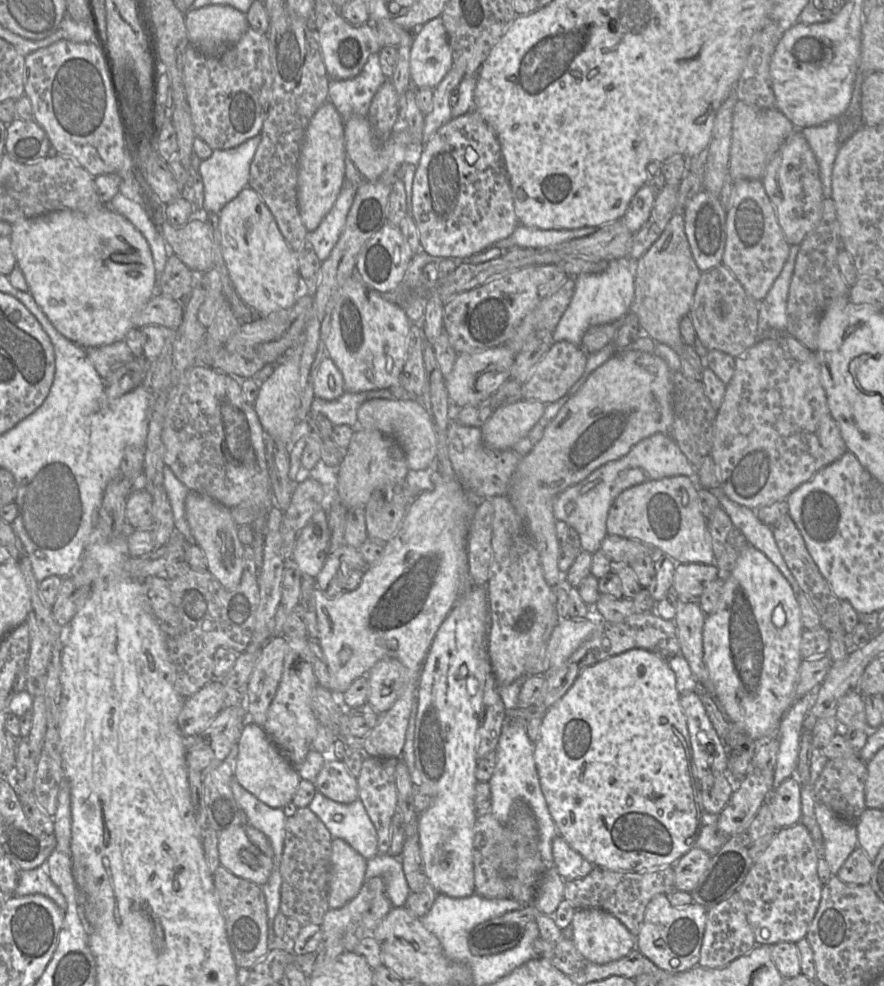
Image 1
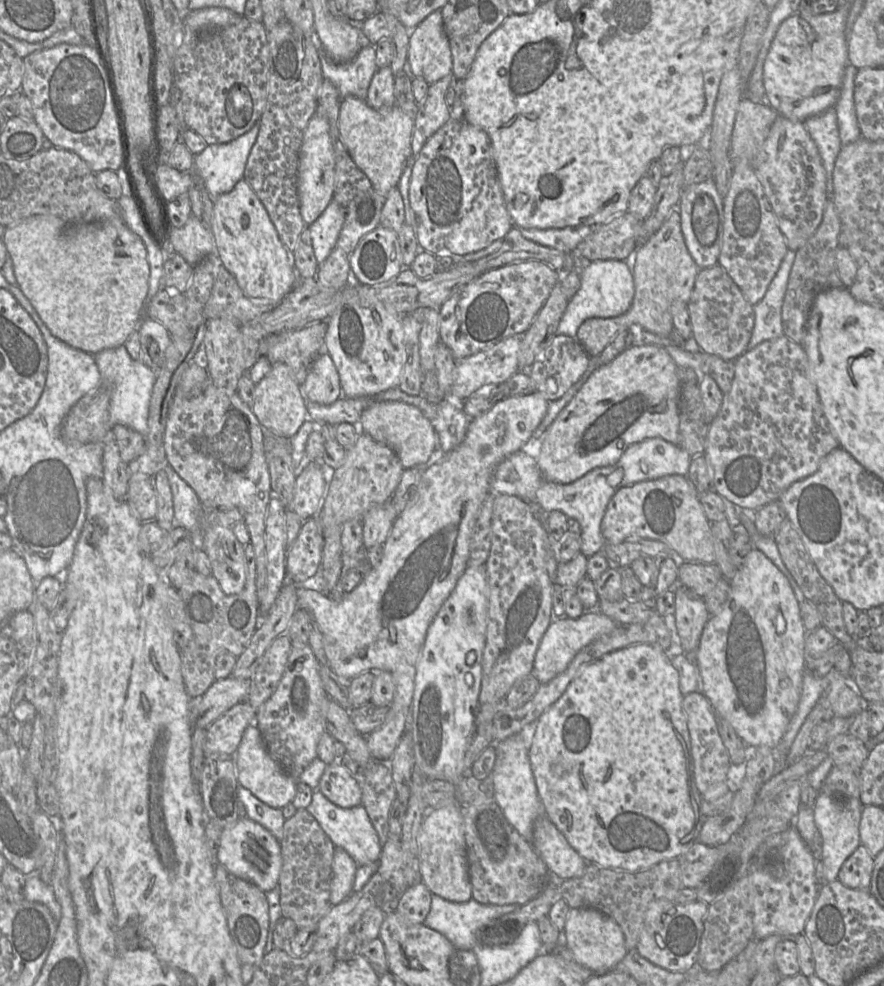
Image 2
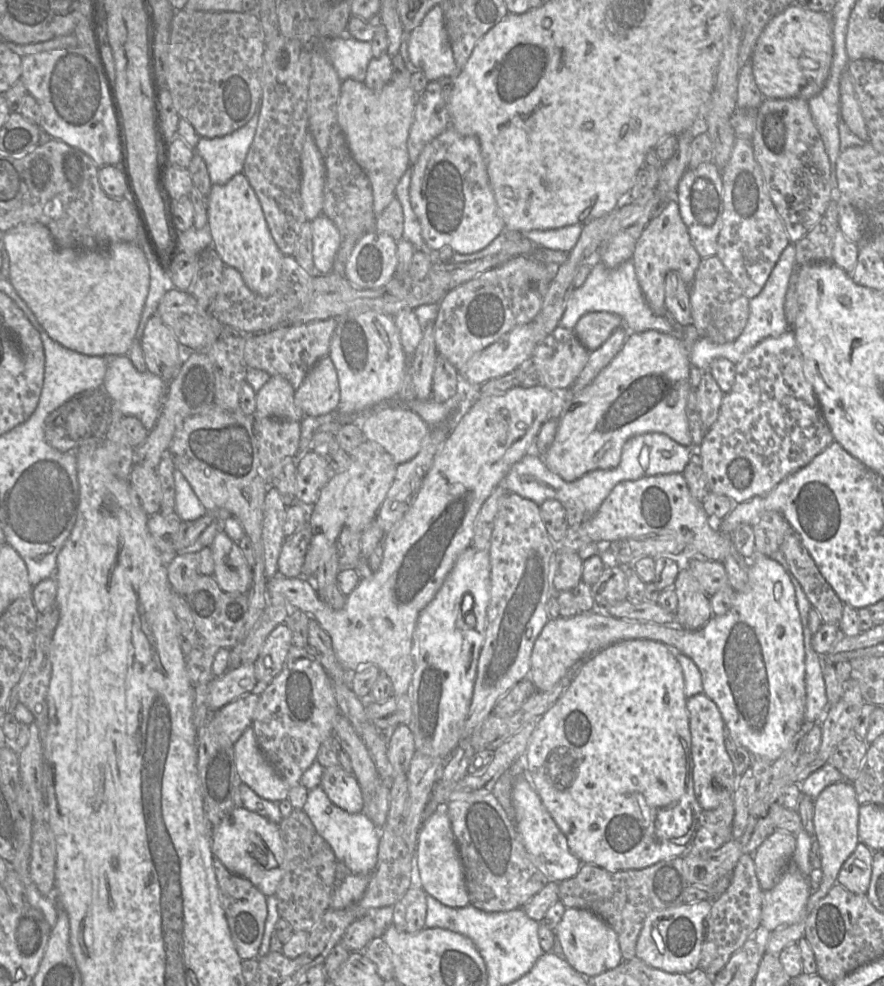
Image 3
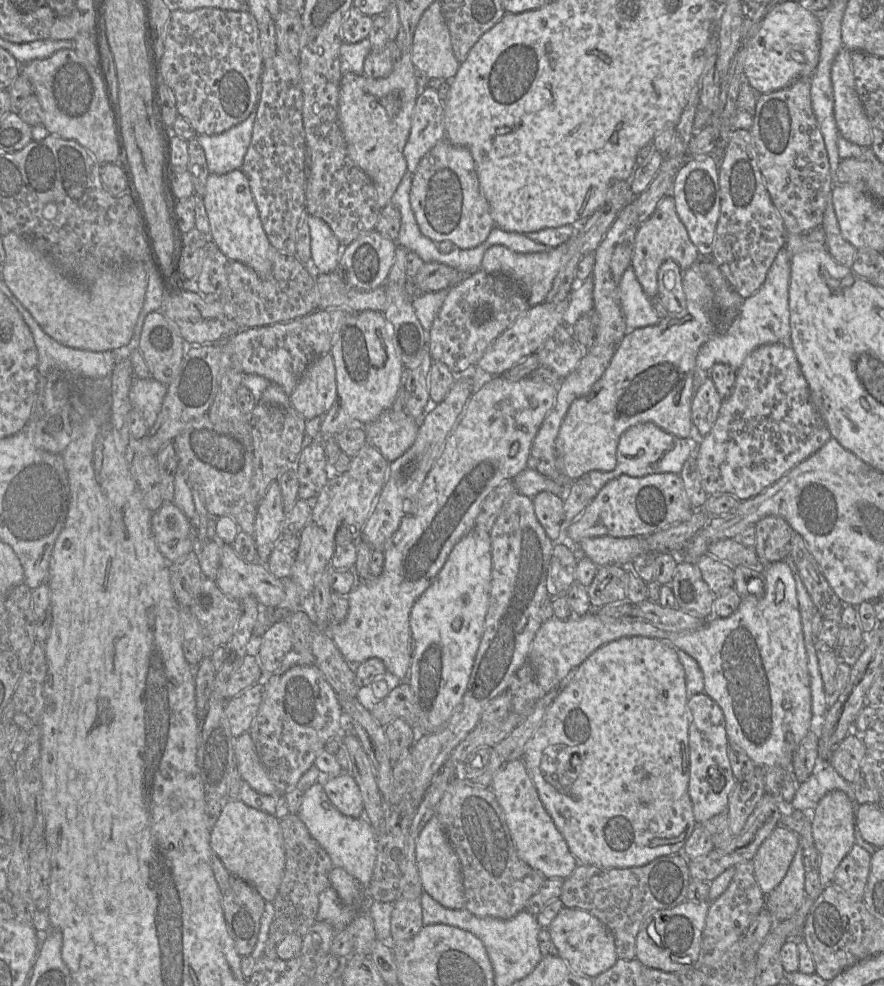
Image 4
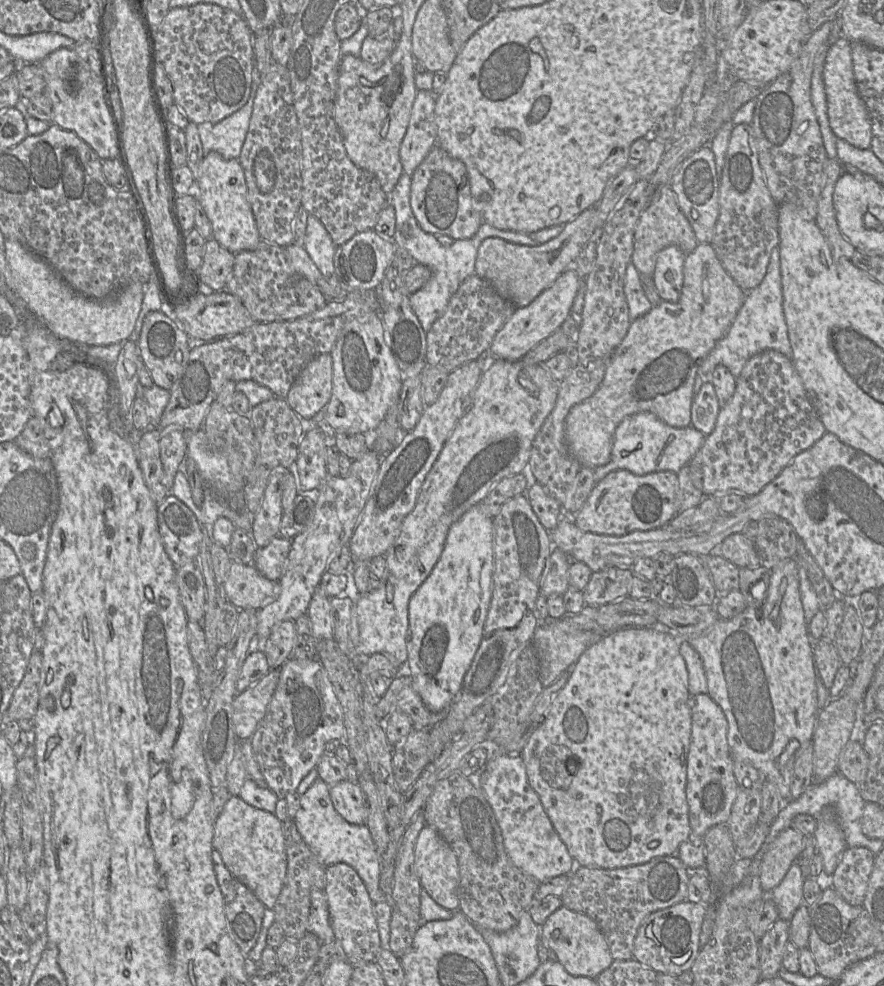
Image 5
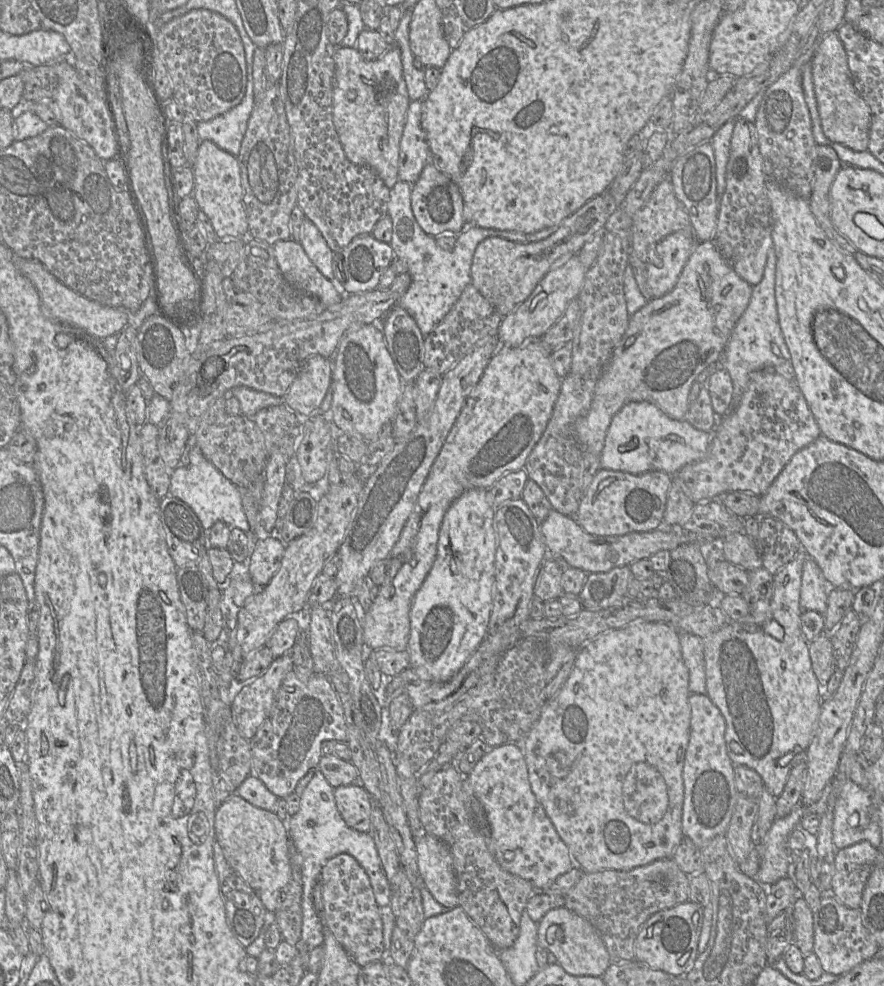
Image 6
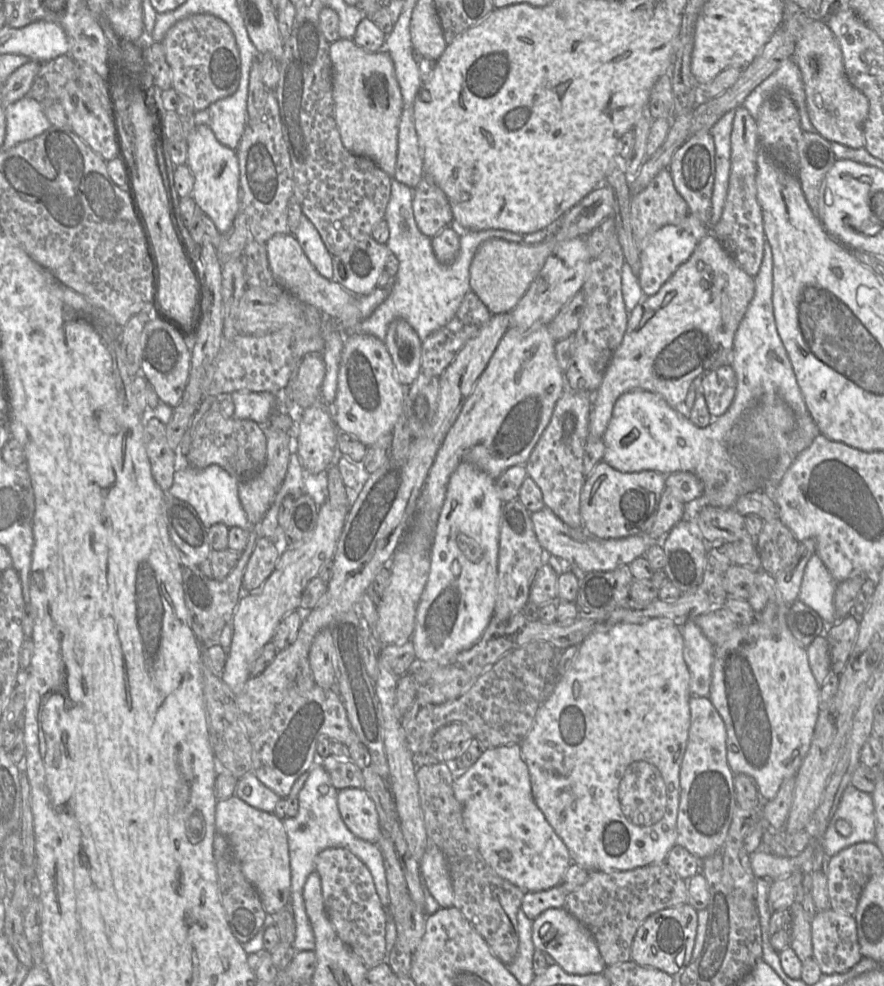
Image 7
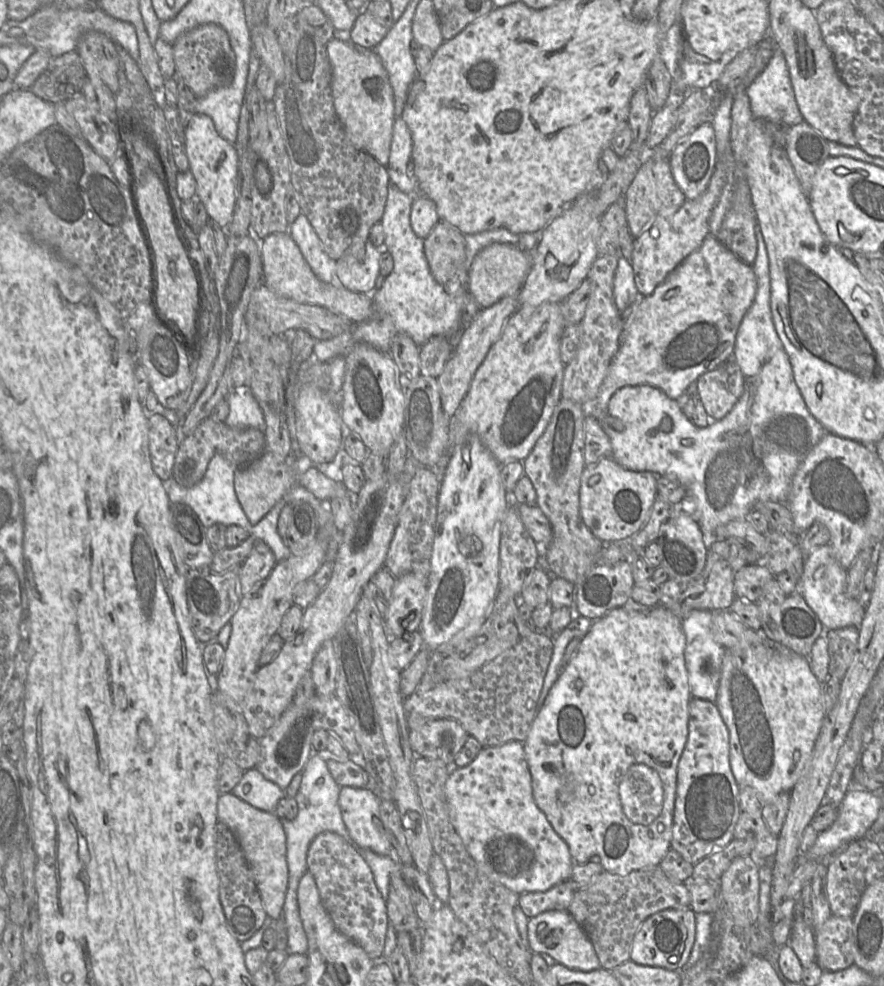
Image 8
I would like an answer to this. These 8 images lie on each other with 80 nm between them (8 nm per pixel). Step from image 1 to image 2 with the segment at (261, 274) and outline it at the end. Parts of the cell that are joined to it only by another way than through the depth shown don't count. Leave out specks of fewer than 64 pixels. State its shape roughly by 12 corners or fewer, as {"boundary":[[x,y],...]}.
{"boundary":[[244,178],[216,197],[215,253],[253,303],[297,285],[292,253]]}

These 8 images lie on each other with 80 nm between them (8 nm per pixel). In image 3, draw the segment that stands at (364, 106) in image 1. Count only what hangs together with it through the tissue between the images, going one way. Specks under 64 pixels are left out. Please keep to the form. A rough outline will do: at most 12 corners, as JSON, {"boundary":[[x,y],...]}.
{"boundary":[[343,35],[322,39],[341,81],[364,82],[370,42]]}

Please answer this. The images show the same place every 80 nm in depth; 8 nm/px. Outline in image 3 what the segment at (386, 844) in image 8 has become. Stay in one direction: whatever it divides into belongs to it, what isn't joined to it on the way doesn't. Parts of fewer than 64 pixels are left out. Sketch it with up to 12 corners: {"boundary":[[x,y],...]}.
{"boundary":[[340,764],[324,768],[320,786],[348,813],[363,811],[362,789]]}

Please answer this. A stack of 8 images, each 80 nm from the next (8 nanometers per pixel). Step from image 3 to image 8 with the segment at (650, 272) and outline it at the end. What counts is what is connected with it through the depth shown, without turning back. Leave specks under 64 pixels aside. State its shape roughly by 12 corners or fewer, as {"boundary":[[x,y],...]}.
{"boundary":[[653,149],[624,195],[634,238],[686,201]]}

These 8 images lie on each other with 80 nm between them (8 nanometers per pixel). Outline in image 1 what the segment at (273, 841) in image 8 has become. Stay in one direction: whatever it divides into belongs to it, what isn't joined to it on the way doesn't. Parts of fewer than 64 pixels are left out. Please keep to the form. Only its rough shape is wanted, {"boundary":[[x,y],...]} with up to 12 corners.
{"boundary":[[250,824],[221,831],[221,866],[259,886],[274,852]]}

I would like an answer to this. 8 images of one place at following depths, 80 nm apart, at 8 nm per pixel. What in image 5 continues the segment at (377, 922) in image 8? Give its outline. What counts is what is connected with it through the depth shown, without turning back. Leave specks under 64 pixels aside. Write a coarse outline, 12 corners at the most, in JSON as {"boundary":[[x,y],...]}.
{"boundary":[[326,868],[330,925],[352,966],[382,947],[374,903],[356,870]]}

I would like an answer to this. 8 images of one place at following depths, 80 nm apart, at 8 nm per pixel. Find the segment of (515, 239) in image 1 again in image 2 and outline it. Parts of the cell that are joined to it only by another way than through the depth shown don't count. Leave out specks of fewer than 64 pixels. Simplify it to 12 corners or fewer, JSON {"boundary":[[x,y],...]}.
{"boundary":[[591,226],[519,228],[540,245],[572,251]]}

